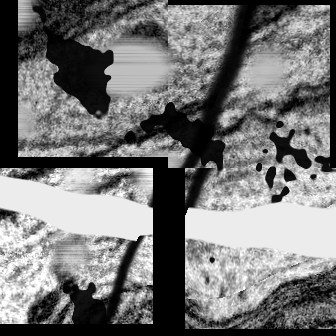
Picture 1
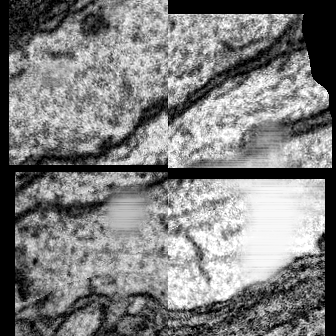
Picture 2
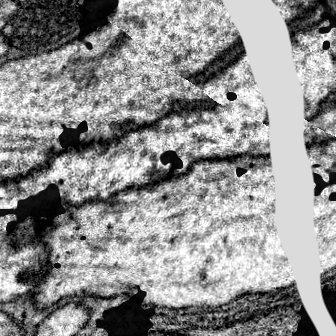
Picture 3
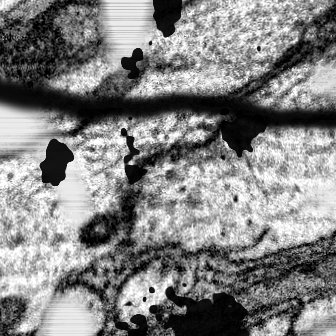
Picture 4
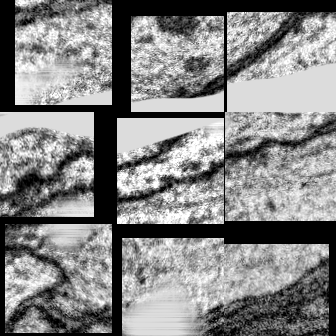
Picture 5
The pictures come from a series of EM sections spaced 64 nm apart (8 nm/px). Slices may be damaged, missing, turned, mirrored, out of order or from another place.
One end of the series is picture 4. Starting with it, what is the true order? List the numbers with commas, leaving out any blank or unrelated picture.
4, 1, 3, 2, 5

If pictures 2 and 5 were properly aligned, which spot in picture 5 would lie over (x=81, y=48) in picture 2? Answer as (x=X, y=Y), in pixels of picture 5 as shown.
(x=155, y=39)

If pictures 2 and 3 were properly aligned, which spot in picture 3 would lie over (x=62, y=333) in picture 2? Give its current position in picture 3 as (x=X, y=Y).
(x=33, y=334)

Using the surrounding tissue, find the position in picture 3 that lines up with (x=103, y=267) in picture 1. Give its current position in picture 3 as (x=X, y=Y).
(x=96, y=253)

